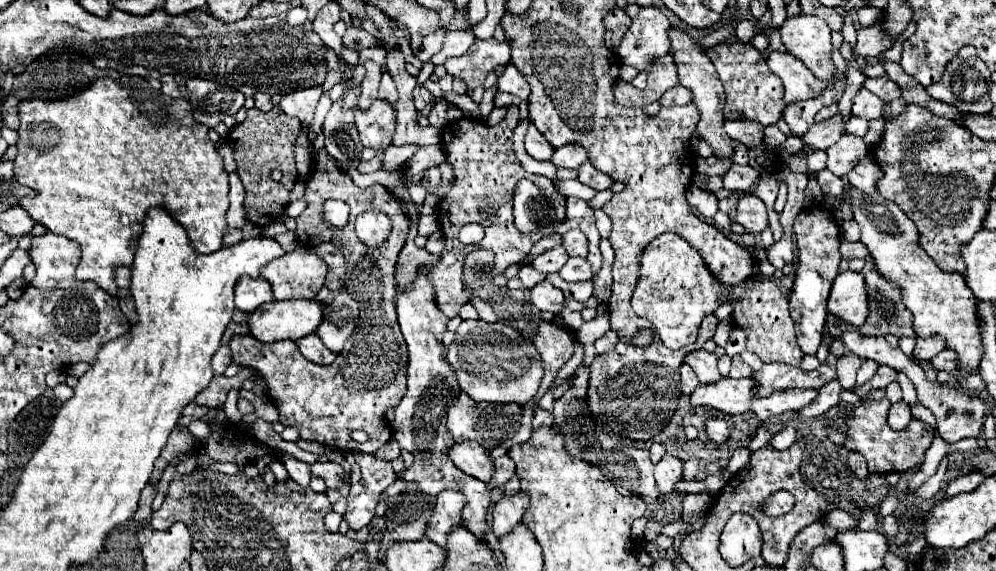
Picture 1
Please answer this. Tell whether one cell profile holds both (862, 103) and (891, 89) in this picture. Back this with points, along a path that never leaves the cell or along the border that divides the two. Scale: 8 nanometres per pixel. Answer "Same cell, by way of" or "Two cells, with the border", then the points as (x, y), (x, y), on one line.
Two cells, with the border (863, 87), (869, 90), (871, 94), (875, 94), (875, 96), (885, 99), (886, 103)

